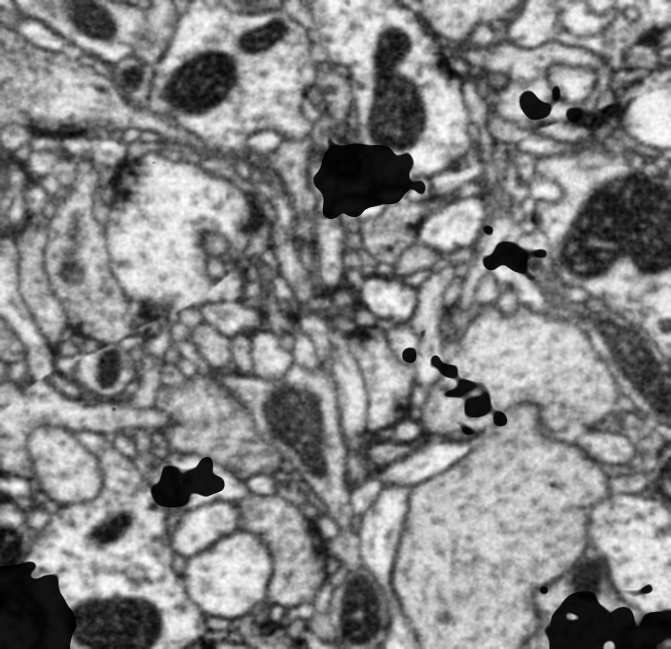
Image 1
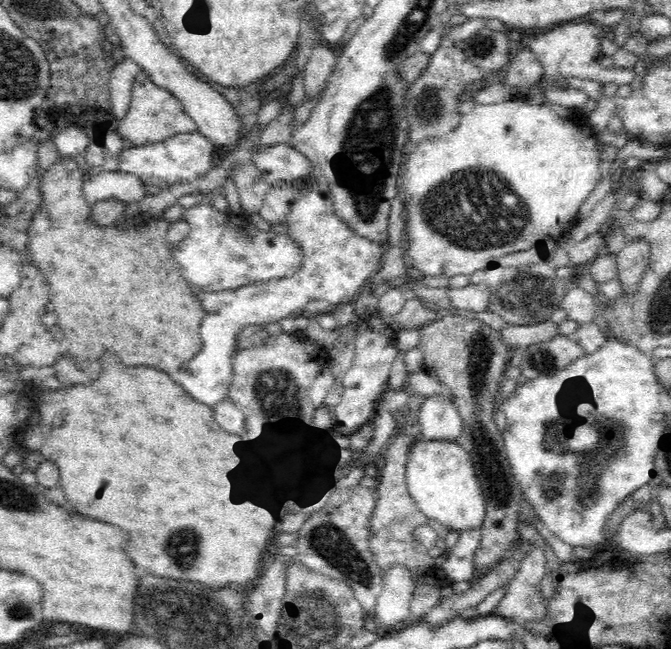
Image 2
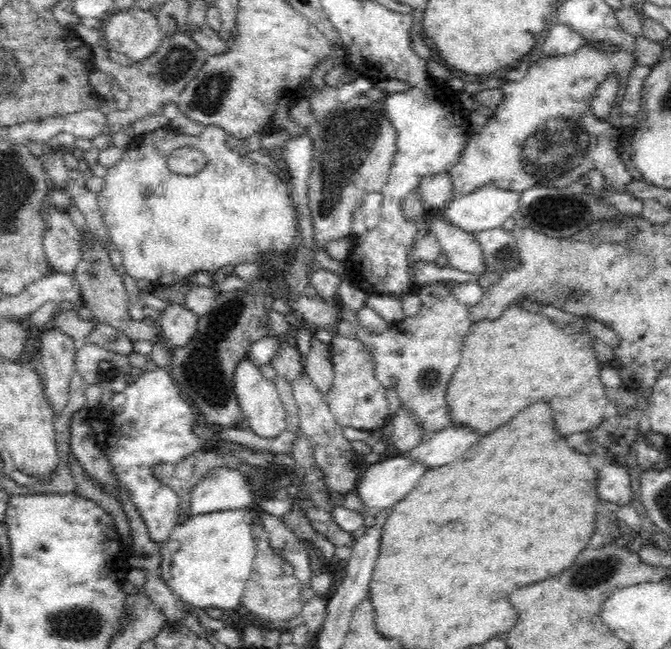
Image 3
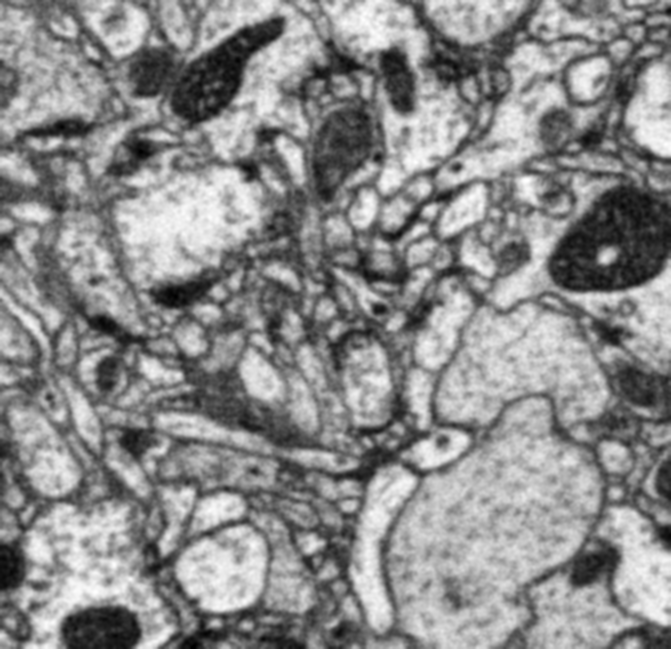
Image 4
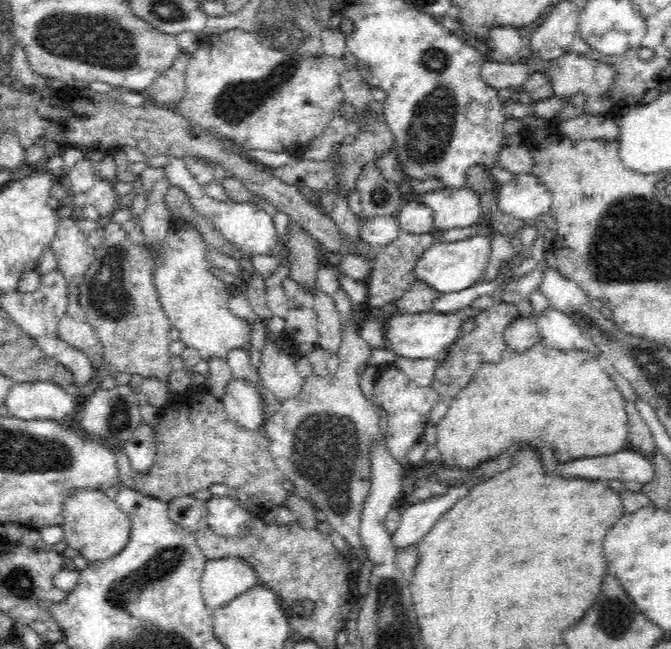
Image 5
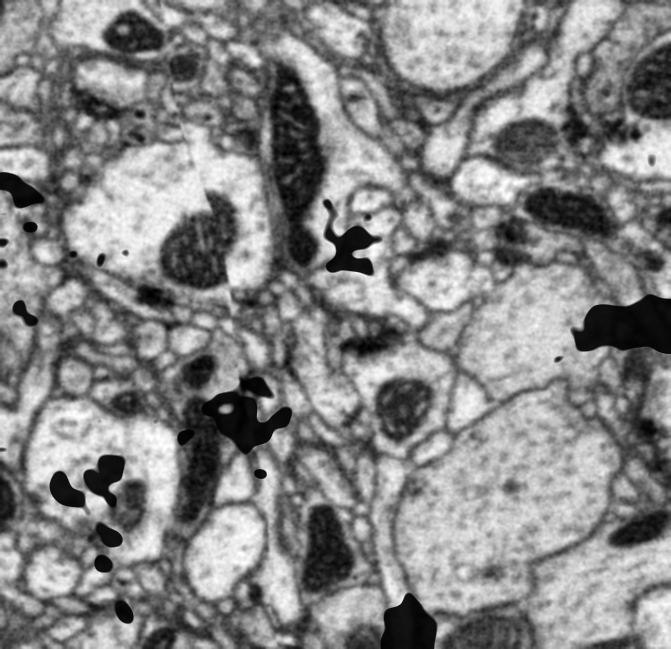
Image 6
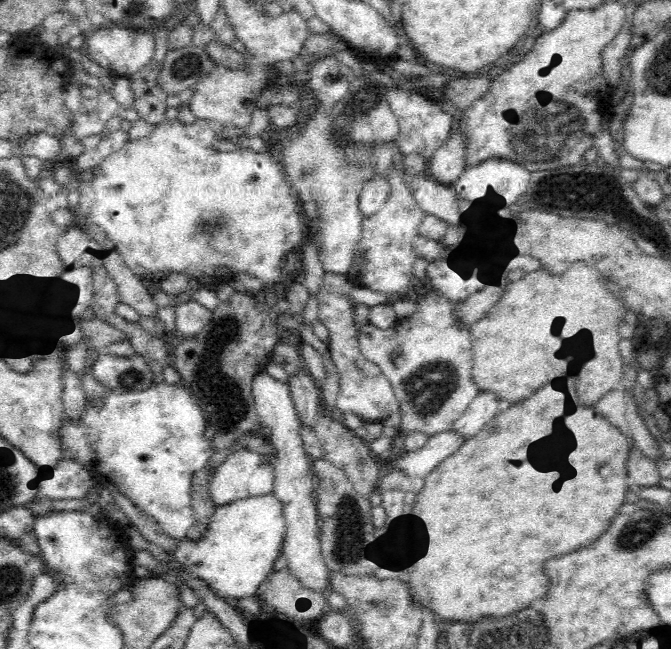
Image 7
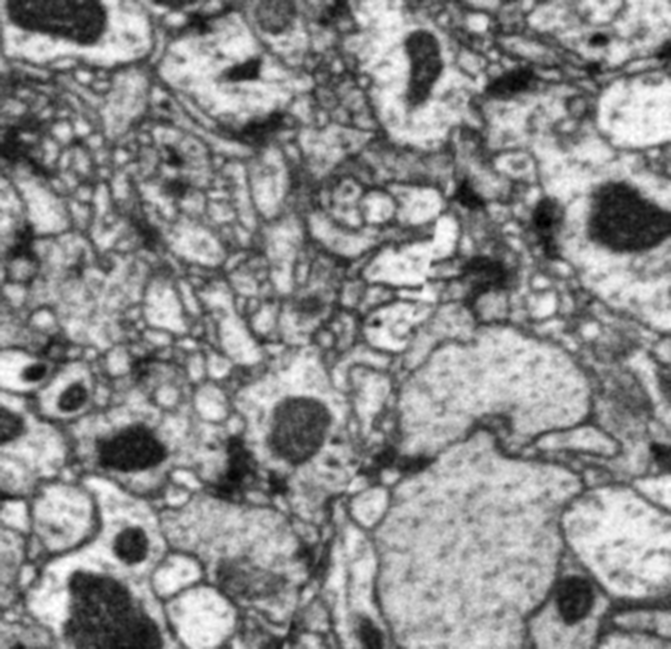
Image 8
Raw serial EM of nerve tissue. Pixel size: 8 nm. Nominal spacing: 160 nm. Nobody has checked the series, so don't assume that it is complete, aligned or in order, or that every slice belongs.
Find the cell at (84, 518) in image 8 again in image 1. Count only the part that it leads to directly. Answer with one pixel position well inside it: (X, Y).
(68, 472)

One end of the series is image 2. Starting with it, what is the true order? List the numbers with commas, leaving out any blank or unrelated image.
2, 6, 7, 3, 4, 1, 5, 8

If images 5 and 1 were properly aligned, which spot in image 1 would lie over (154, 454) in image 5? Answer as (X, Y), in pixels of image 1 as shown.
(132, 412)

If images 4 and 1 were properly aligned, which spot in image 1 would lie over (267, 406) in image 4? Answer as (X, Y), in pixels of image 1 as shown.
(279, 400)

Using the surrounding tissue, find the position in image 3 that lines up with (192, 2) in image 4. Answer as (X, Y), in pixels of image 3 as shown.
(204, 1)

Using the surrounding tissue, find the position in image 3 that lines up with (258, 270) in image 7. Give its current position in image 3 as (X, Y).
(254, 272)

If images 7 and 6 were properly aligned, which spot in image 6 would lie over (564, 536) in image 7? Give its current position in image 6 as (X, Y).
(536, 549)

